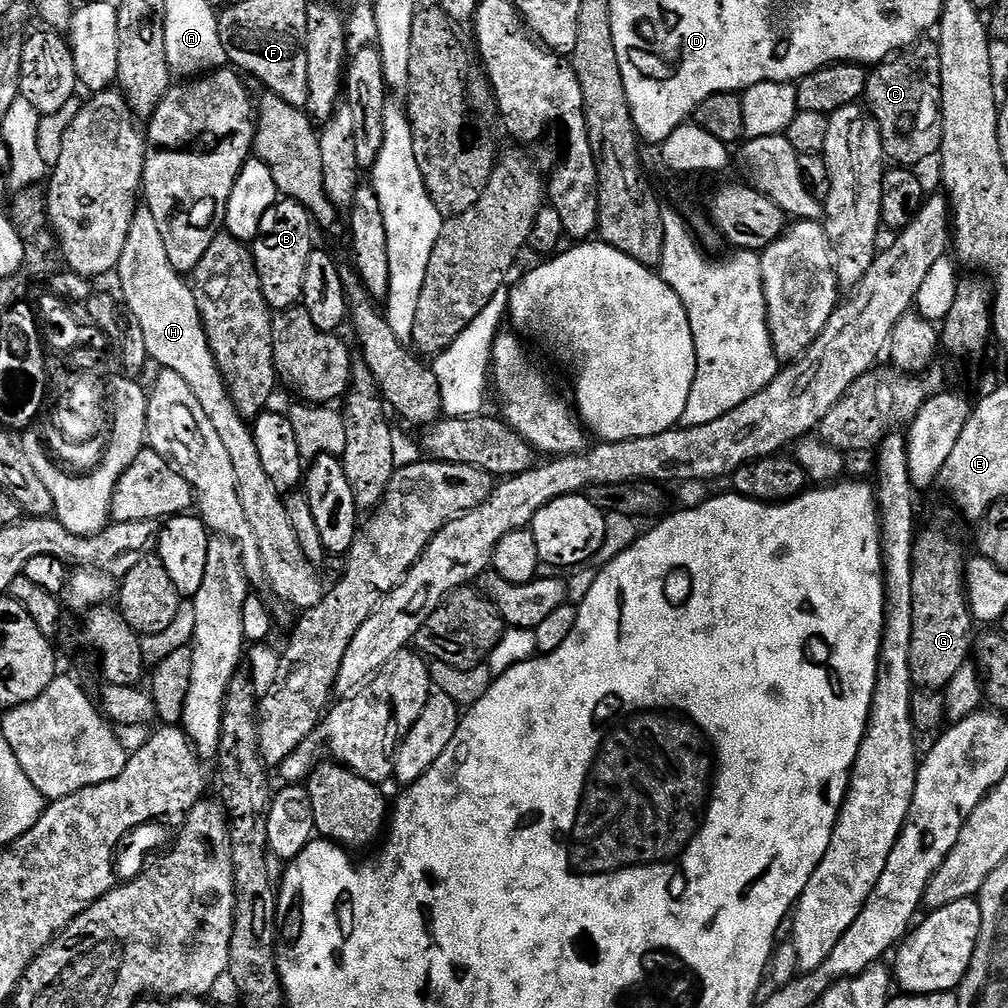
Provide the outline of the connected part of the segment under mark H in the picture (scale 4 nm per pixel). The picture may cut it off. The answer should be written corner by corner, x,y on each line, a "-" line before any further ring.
147,206
137,207
130,222
130,232
118,267
119,274
120,288
124,291
123,303
139,319
149,361
186,378
214,430
218,430
222,446
226,446
226,451
230,453
234,478
238,482
238,498
242,498
242,510
246,510
246,519
250,521
250,530
254,530
254,538
262,554
266,584
272,587
278,599
293,604
299,610
313,608
324,597
325,581
318,575
317,565
312,564
298,546
298,534
294,534
294,526
290,526
284,496
276,489
274,482
270,482
262,461
258,459
258,446
254,446
249,421
237,411
228,387
224,385
224,375
218,370
208,345
208,335
204,329
204,319
200,317
193,285
176,272
174,266
170,266
162,234
158,234
158,222
154,222
154,214
150,214

